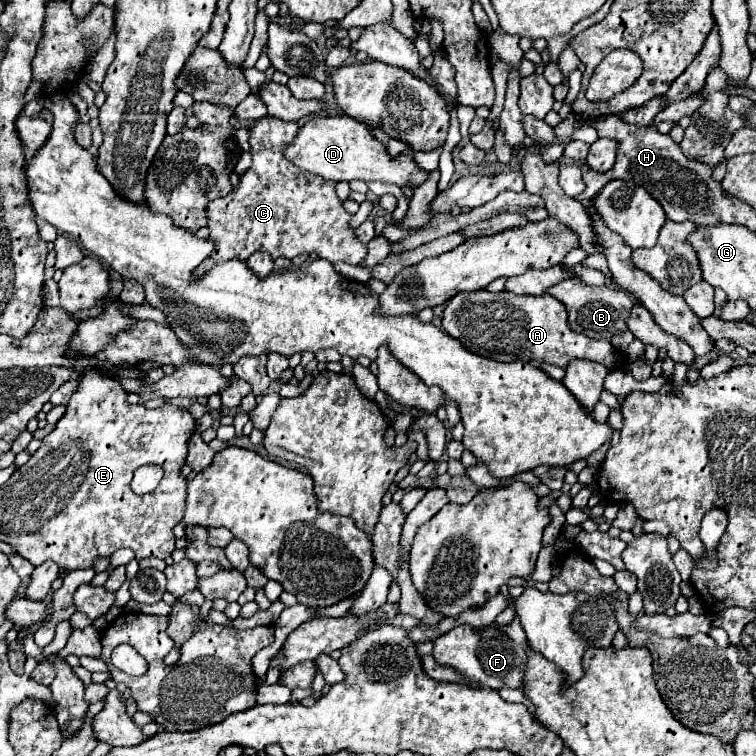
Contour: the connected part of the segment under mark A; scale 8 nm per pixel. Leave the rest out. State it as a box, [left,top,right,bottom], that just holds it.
[441,288,623,370]

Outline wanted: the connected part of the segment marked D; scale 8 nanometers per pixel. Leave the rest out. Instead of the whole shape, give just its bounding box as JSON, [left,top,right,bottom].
[285,116,431,190]

